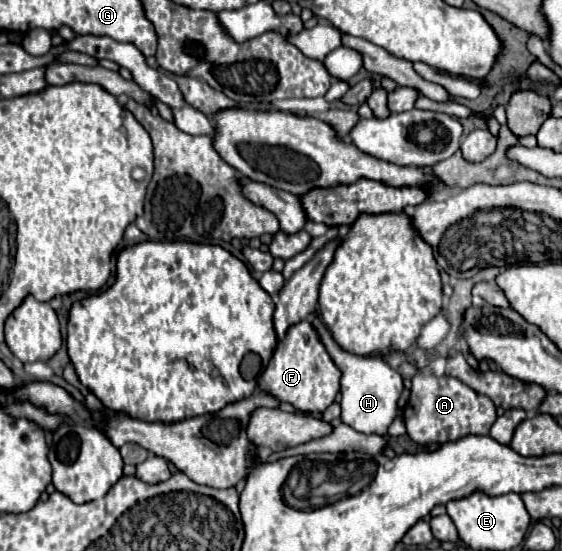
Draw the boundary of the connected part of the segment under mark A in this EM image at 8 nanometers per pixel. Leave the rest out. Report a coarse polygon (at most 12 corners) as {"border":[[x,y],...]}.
{"border":[[413,376],[417,444],[487,436],[495,404],[459,378]]}

